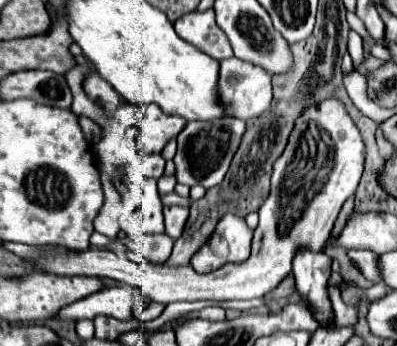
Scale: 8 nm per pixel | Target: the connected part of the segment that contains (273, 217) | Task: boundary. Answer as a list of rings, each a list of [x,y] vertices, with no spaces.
[[[324,99],[302,109],[294,121],[284,153],[274,161],[272,187],[260,207],[260,223],[254,231],[252,255],[244,263],[226,265],[212,273],[196,273],[188,265],[134,263],[110,249],[86,249],[72,253],[50,253],[28,259],[32,267],[52,275],[94,275],[120,281],[140,289],[150,301],[168,305],[174,301],[228,301],[256,299],[274,291],[292,273],[292,255],[298,247],[320,251],[330,237],[344,201],[356,191],[364,171],[364,141],[340,99]]]

